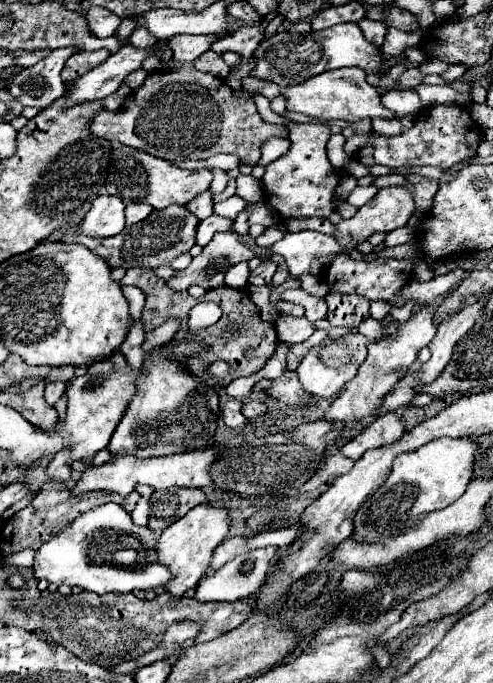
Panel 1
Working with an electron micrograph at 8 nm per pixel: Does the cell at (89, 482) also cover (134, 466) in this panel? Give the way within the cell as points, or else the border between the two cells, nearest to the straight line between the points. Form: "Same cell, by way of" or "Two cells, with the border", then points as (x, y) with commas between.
Same cell, by way of (111, 482)

